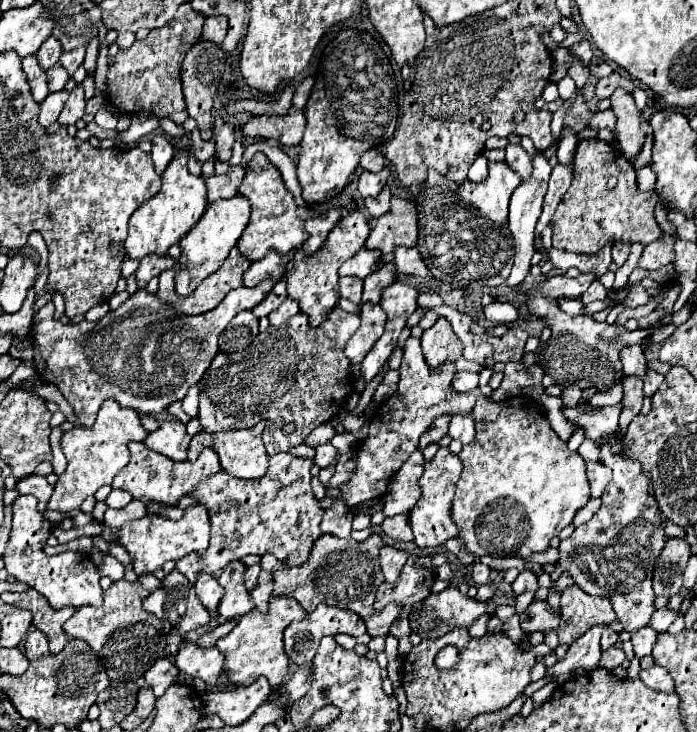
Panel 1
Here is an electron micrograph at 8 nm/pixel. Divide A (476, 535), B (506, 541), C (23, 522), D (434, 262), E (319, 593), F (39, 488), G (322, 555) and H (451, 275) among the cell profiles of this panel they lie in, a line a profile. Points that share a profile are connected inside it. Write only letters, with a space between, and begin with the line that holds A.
A B
C
D H
E G
F

